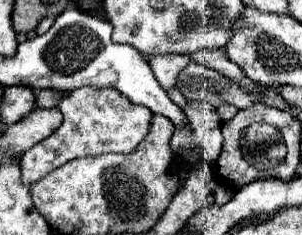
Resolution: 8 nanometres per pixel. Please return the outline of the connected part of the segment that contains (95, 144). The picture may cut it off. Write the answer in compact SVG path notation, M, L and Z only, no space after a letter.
M79 87L73 91L63 91L57 109L63 113L63 123L59 125L59 129L21 155L19 167L23 185L39 181L53 169L77 157L103 155L103 153L131 153L149 133L153 115L143 105L127 103L127 99L123 99L119 91L111 91L111 87L107 89Z

